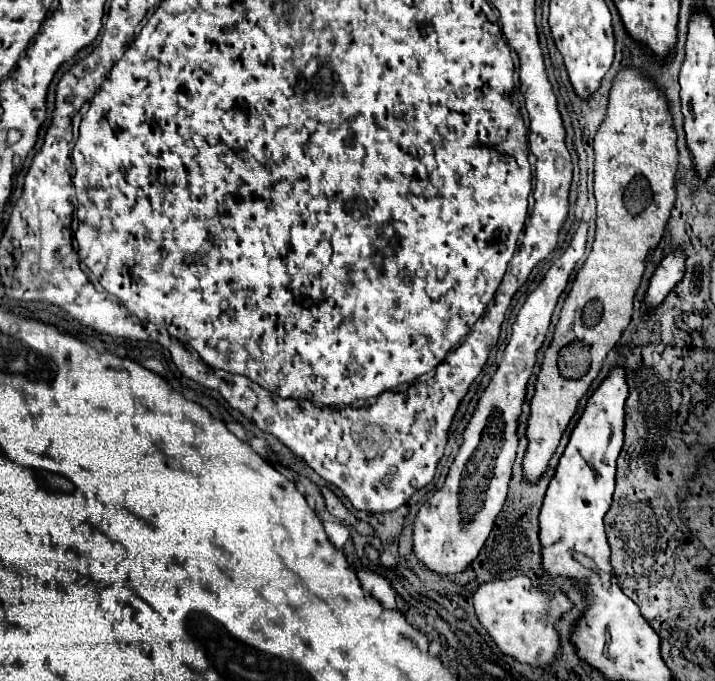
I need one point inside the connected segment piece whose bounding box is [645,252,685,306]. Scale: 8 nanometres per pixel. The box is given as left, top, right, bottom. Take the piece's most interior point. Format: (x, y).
(669, 273)

